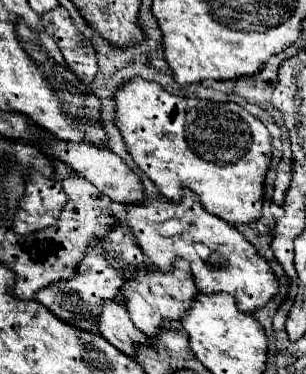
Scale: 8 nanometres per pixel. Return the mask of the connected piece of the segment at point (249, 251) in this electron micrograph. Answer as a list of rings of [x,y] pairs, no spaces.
[[[186,191],[186,195],[182,197],[180,203],[172,203],[164,197],[158,197],[154,201],[146,199],[140,205],[128,205],[126,211],[128,211],[126,223],[130,225],[134,237],[138,239],[138,245],[142,247],[146,261],[160,271],[170,271],[178,257],[186,259],[192,267],[192,275],[194,275],[194,281],[196,281],[196,287],[200,289],[200,293],[206,293],[206,295],[222,293],[222,291],[230,293],[236,299],[236,305],[242,313],[254,313],[258,307],[264,307],[278,293],[278,279],[276,279],[272,267],[268,265],[268,261],[262,255],[258,255],[258,251],[246,241],[246,237],[242,233],[238,233],[232,225],[218,219],[216,215],[208,213],[202,207],[198,195],[194,195],[192,191]]]

